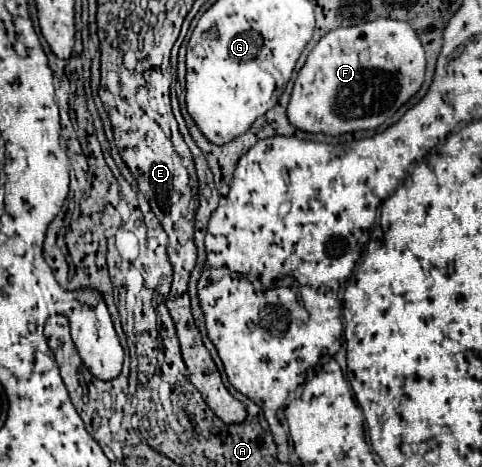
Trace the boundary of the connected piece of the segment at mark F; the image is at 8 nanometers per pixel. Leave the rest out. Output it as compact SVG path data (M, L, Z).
M378 18L322 36L302 66L288 104L288 120L304 132L344 134L384 124L424 82L424 48L408 22Z

